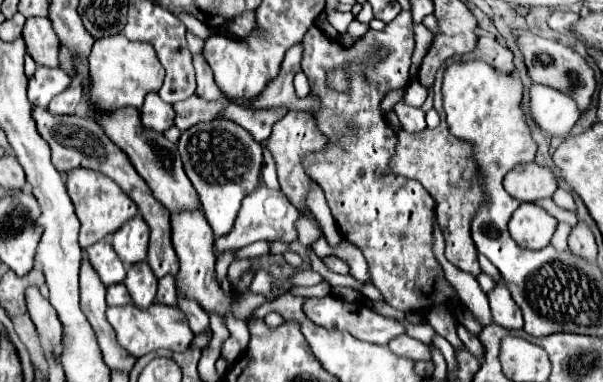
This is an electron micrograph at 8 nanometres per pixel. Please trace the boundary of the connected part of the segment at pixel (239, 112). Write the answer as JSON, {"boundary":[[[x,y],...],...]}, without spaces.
{"boundary":[[[230,103],[226,107],[226,111],[222,113],[222,117],[228,117],[228,119],[236,121],[238,125],[242,125],[260,143],[260,141],[264,141],[264,139],[270,137],[272,125],[280,117],[284,117],[286,111],[288,111],[286,107],[276,107],[276,109],[268,109],[268,111],[248,111],[246,107],[238,107],[238,105]]]}

